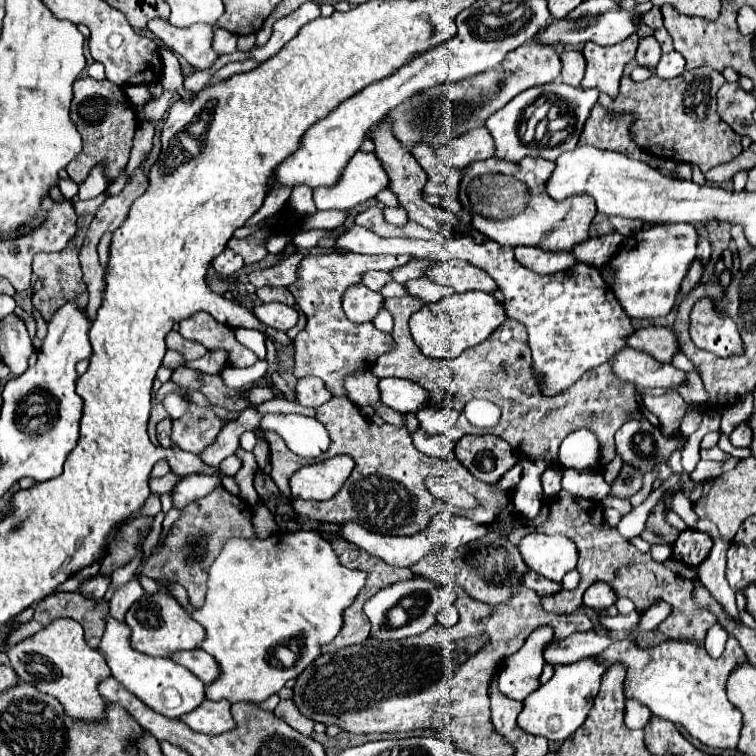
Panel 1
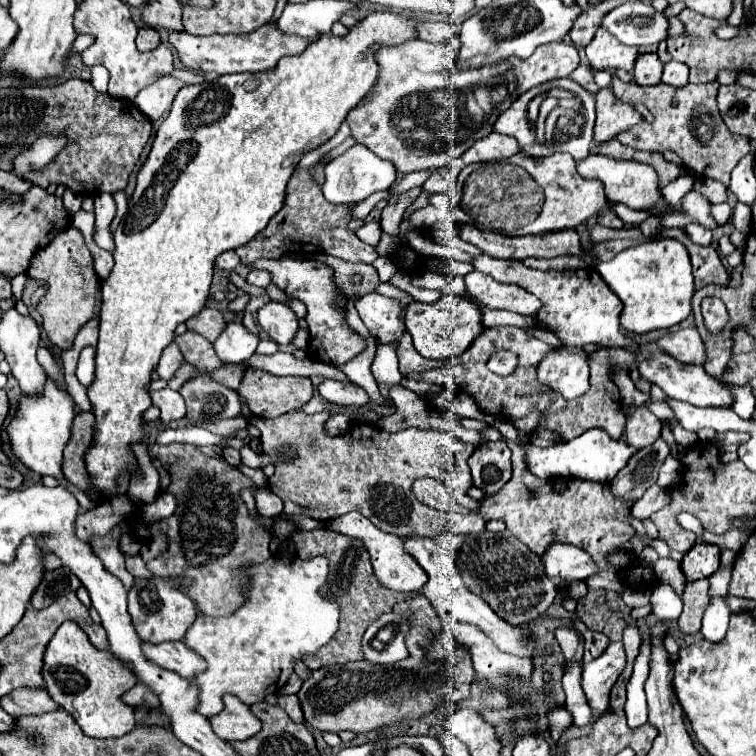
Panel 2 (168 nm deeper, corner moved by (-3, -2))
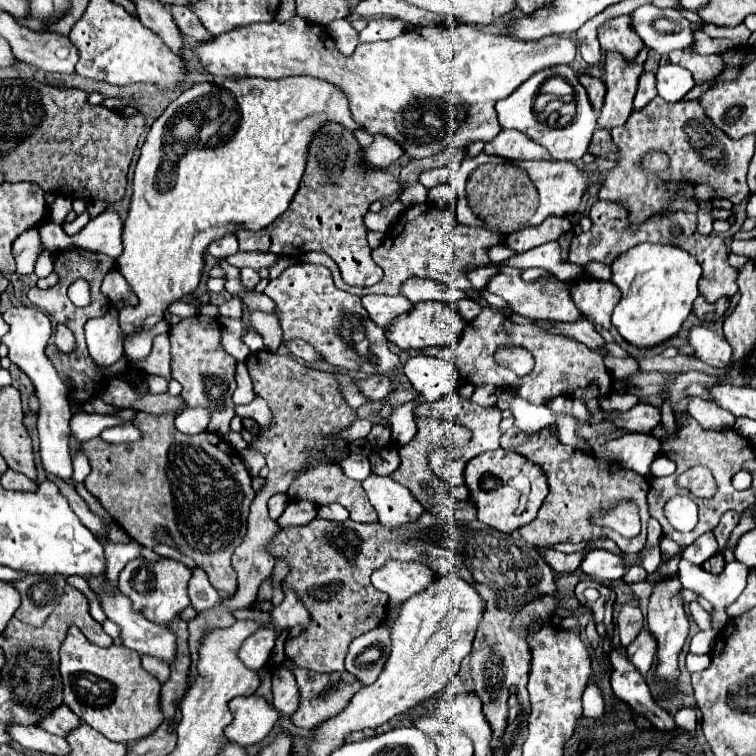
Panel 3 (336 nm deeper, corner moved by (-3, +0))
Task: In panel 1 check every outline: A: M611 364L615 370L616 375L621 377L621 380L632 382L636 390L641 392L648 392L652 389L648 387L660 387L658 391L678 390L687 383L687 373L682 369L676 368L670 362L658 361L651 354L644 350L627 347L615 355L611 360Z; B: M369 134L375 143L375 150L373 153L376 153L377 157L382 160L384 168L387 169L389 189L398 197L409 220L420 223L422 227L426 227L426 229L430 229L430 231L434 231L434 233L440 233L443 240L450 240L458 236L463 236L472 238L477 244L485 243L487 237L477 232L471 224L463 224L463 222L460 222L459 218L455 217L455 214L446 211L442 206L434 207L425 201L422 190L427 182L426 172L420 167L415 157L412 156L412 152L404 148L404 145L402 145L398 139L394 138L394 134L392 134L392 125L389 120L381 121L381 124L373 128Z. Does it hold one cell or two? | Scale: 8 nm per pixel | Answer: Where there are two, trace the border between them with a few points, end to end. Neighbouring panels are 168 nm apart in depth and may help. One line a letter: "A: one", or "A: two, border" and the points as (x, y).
A: one
B: one

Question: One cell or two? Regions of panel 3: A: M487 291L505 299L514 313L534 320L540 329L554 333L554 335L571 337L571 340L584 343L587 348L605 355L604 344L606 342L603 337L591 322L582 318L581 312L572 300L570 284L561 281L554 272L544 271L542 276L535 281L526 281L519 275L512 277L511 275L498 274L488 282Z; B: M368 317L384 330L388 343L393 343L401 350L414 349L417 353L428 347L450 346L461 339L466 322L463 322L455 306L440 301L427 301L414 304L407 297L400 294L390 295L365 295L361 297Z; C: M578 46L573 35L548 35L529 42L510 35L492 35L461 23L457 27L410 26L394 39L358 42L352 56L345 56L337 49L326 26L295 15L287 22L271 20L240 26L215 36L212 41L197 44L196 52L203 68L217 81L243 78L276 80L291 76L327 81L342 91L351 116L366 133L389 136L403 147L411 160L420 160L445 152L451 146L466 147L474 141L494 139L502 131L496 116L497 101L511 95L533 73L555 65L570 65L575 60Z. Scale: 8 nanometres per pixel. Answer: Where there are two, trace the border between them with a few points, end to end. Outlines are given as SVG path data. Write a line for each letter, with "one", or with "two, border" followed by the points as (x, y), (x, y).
A: two, border (582, 318), (572, 322), (543, 319), (535, 321)
B: two, border (414, 304), (406, 312), (395, 316), (383, 329)
C: one

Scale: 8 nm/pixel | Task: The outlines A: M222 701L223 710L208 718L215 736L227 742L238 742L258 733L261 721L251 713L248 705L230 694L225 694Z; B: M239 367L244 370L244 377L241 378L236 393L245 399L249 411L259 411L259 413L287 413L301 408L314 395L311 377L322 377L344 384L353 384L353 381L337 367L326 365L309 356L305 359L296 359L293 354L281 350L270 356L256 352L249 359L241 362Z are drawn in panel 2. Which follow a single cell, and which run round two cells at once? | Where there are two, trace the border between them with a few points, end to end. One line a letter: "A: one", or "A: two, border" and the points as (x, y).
A: one
B: two, border (244, 370), (247, 367), (258, 367), (276, 375), (308, 376), (310, 378)

